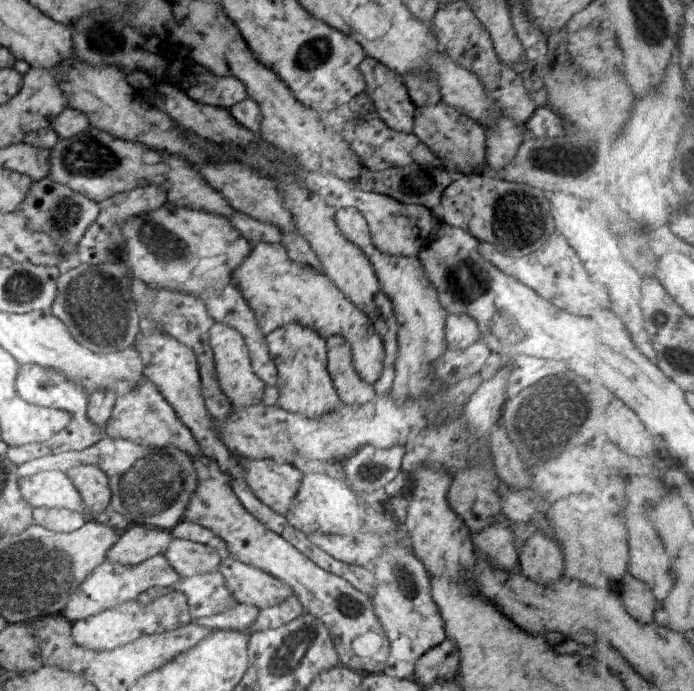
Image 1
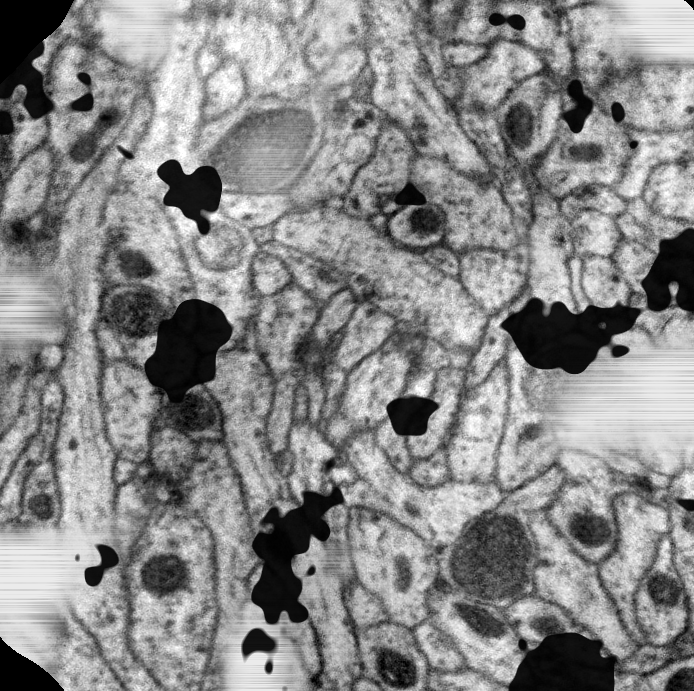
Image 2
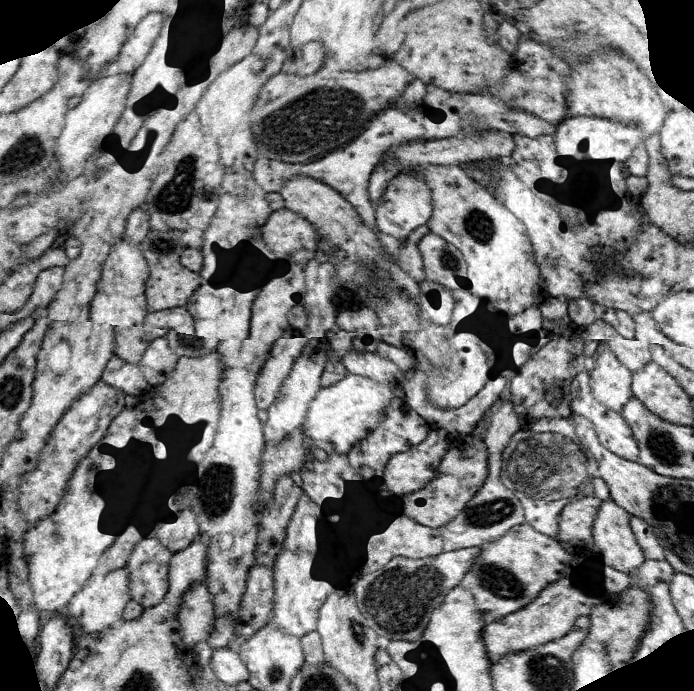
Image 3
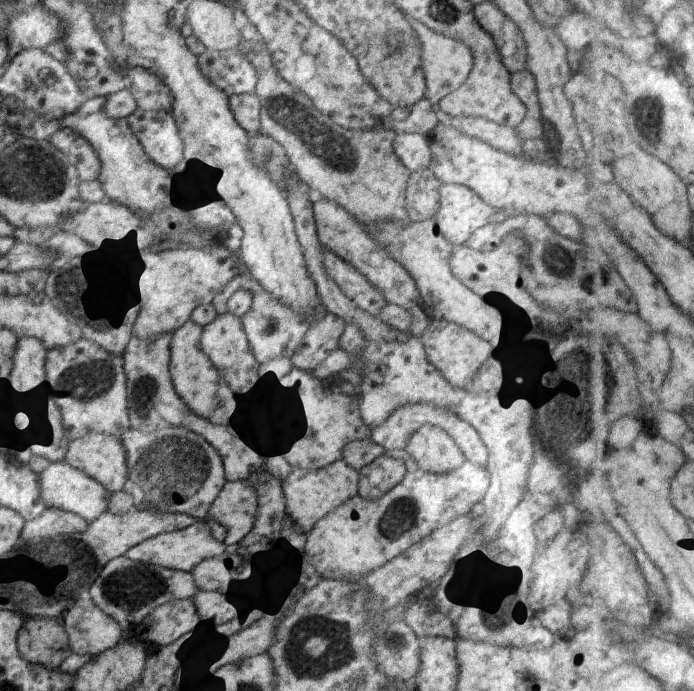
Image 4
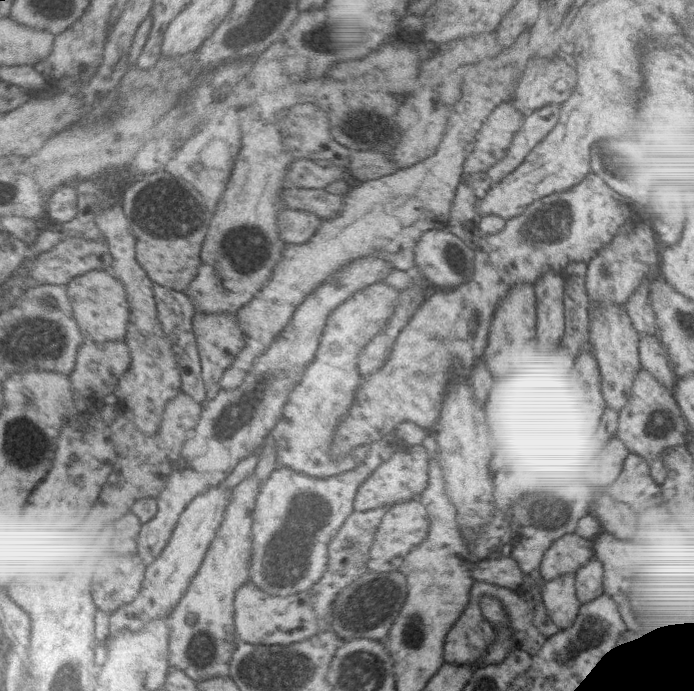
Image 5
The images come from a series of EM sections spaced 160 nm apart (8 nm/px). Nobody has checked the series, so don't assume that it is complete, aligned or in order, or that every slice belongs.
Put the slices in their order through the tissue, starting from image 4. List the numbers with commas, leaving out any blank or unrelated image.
4, 3, 2, 1, 5

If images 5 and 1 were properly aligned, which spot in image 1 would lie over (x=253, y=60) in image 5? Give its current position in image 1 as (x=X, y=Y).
(x=632, y=338)

